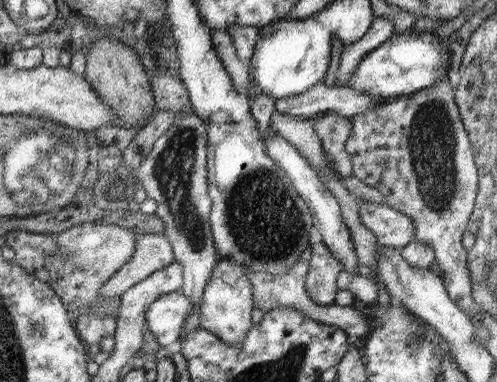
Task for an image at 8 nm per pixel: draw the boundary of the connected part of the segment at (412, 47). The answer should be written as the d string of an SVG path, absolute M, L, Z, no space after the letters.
M407 31L394 34L381 47L361 58L346 85L375 100L406 97L437 83L450 69L449 56L449 52L443 49L439 36L434 33Z

